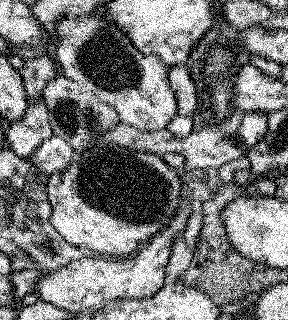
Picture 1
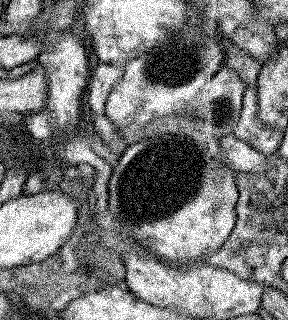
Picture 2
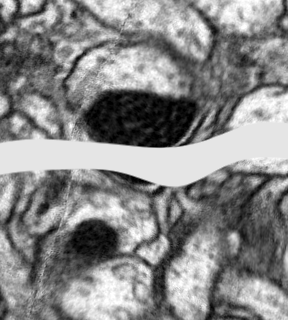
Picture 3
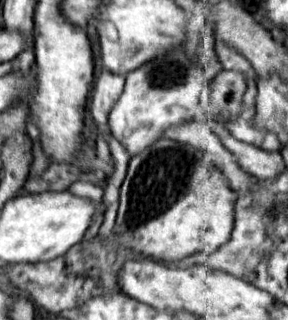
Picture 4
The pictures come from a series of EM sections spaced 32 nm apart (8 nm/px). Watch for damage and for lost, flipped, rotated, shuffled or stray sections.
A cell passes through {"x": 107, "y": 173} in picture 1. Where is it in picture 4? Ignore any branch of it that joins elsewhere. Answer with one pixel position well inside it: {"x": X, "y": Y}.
{"x": 166, "y": 204}

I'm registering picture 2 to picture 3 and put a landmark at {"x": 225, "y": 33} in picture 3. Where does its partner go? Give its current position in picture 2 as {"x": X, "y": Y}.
{"x": 117, "y": 290}

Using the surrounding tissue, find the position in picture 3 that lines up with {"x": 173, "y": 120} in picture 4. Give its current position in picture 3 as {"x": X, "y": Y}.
{"x": 103, "y": 192}

